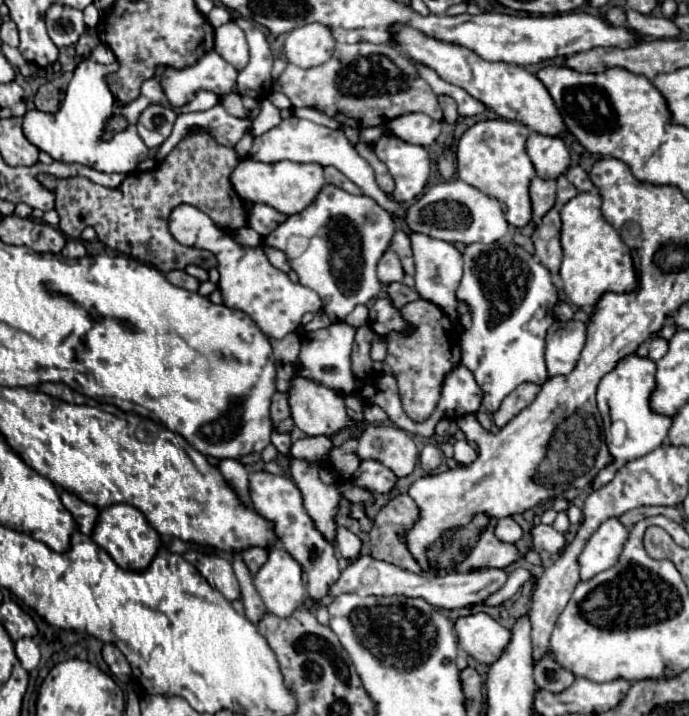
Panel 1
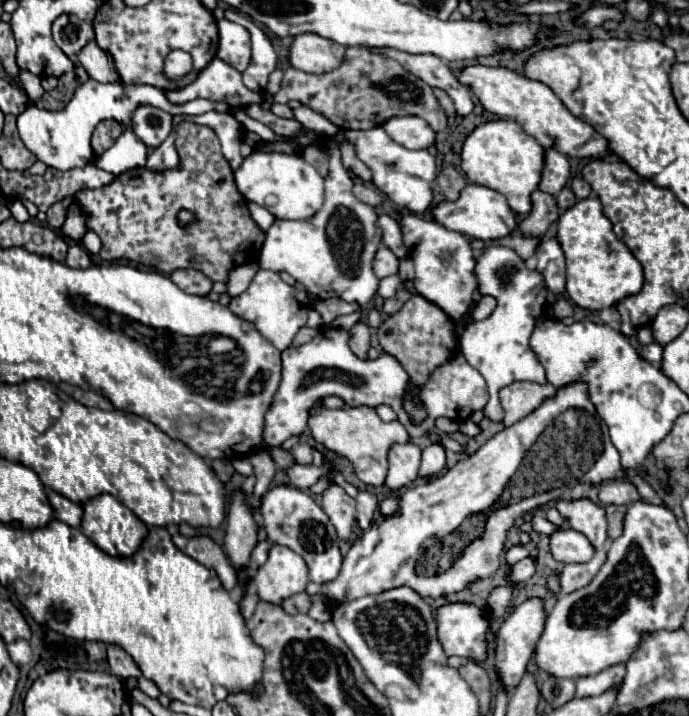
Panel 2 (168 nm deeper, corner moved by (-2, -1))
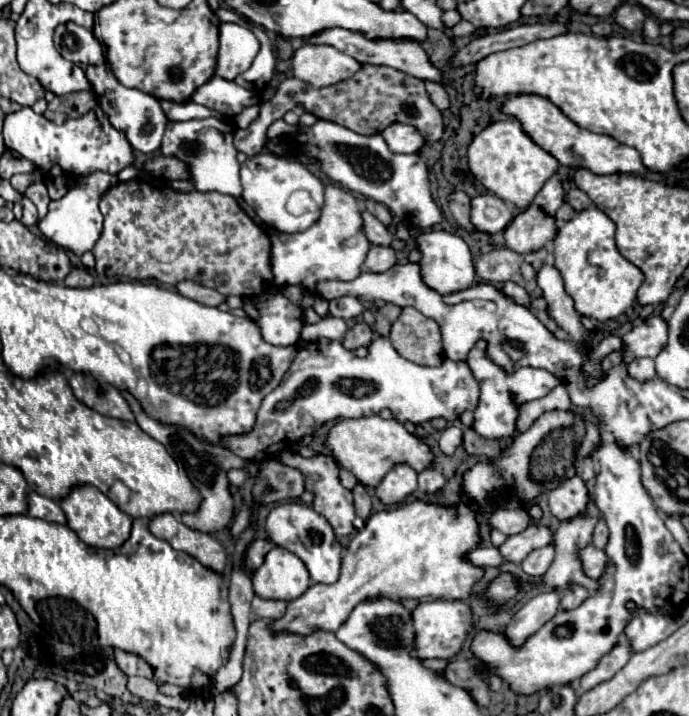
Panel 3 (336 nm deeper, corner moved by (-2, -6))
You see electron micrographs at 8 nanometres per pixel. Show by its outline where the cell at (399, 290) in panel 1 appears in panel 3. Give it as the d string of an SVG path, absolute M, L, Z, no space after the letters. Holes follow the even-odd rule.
M382 304L382 308L376 312L376 330L380 336L390 334L390 326L400 316L400 312L402 308L396 304Z

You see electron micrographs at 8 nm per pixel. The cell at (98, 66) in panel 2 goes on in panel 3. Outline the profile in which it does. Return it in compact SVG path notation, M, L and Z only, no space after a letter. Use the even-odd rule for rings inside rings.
M108 64L88 66L86 78L88 78L92 90L96 92L98 104L108 112L110 124L112 124L116 130L122 130L122 132L126 134L126 138L130 140L130 144L132 144L138 152L144 152L144 154L156 152L156 150L160 148L160 144L162 144L162 136L164 136L164 130L166 130L166 124L168 124L168 118L166 118L166 114L162 112L160 102L158 102L154 96L148 96L148 94L140 92L140 90L124 88L124 86L116 80L116 76L112 76L112 70L108 68Z

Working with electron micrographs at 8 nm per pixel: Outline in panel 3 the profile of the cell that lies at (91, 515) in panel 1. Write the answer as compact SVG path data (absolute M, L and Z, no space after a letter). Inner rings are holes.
M34 490L28 492L28 516L42 518L42 520L56 522L56 524L66 524L66 516L64 516L60 504L52 498L40 496Z

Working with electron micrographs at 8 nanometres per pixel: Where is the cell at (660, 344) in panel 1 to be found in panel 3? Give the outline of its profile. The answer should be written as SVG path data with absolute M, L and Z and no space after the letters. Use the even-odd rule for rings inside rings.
M640 358L640 360L632 360L628 364L628 372L632 378L636 380L652 380L656 378L656 370L654 370L654 358Z

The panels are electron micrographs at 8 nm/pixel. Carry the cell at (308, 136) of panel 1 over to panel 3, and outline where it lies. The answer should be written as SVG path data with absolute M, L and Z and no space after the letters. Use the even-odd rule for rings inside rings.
M430 230L430 232L422 232L416 236L416 246L422 254L422 258L418 262L422 280L432 290L436 290L440 294L452 294L452 292L470 288L474 284L474 276L476 276L474 260L472 260L468 244L460 236L456 236L448 230Z

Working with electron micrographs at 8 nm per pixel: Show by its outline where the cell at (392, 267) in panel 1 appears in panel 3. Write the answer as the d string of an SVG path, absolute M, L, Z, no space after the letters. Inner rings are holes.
M370 246L370 252L364 262L364 270L380 274L380 272L386 272L388 268L392 268L394 264L396 264L396 252L392 248Z

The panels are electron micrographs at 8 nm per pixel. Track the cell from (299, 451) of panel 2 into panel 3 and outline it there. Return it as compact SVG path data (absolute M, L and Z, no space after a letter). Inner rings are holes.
M282 452L280 456L280 462L286 464L286 466L292 466L296 470L300 470L306 478L306 490L314 492L314 502L312 502L312 508L322 514L330 526L334 528L336 536L348 536L352 534L354 526L352 526L352 520L354 520L354 502L352 502L352 492L346 490L340 480L338 480L338 464L332 456L314 456L314 458L302 458L300 454L294 454L294 452Z

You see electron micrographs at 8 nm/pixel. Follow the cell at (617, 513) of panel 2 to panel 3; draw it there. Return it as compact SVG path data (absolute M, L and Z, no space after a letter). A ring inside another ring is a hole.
M600 514L600 520L598 520L596 528L594 528L592 544L594 544L596 548L604 548L604 546L608 544L608 526L604 524L604 518L602 518L602 514Z

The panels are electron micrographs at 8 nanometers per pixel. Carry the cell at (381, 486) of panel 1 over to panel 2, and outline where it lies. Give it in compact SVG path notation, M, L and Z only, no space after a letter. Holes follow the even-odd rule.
M314 407L310 413L308 427L312 437L322 443L326 449L346 457L358 479L366 485L382 485L388 473L388 451L394 443L404 443L404 437L410 437L400 421L384 423L376 409L372 407L342 407L342 409L320 409Z

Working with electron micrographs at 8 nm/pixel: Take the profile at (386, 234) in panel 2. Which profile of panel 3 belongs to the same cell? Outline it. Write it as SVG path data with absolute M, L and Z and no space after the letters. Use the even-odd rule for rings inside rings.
M362 212L362 216L364 216L364 232L368 240L378 246L392 246L394 234L384 224L380 224L380 220L376 220L370 212Z

